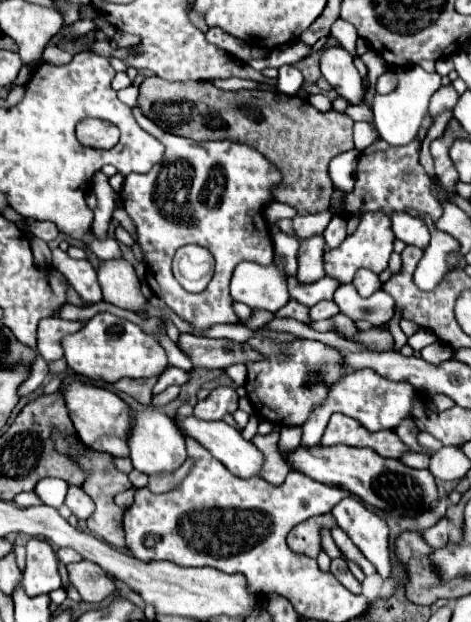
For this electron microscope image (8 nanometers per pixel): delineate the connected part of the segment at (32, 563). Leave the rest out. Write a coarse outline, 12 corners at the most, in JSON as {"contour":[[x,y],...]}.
{"contour":[[45,539],[27,543],[23,587],[31,597],[61,587],[57,557]]}

